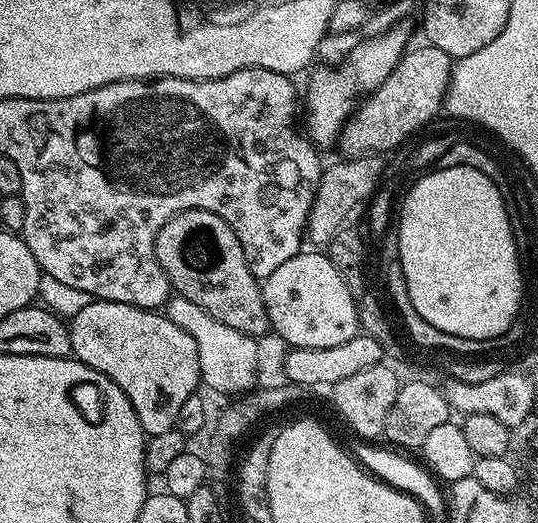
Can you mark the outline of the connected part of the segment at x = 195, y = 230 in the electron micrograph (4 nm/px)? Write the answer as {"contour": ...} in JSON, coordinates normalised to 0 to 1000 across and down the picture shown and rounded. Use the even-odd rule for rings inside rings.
{"contour":[[[377,398],[342,402],[312,417],[312,424],[305,424],[305,432],[290,447],[286,476],[297,509],[309,518],[309,530],[316,533],[318,553],[336,572],[364,577],[372,593],[387,593],[387,600],[394,600],[401,616],[416,616],[416,623],[431,623],[431,631],[446,631],[474,646],[487,646],[493,635],[504,633],[481,530],[468,524],[465,503],[454,486],[454,470],[446,470],[446,455],[439,455],[431,432],[424,432],[416,417]]]}

